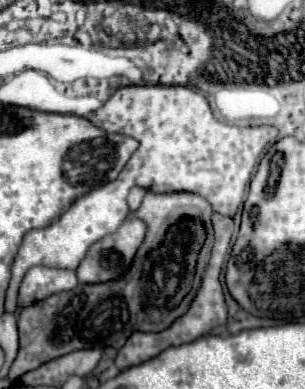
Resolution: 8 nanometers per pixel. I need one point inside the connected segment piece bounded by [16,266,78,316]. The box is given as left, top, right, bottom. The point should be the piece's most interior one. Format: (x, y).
(40, 281)

